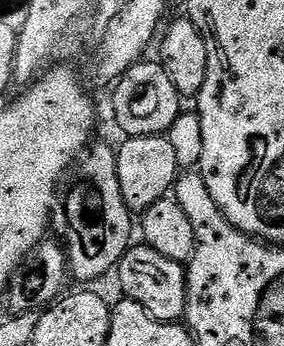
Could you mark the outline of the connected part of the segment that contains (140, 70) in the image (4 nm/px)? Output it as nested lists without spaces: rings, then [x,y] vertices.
[[[141,60],[133,64],[126,73],[111,87],[112,114],[116,117],[116,126],[121,135],[137,138],[138,136],[164,136],[182,113],[182,99],[174,80],[166,76],[159,61]]]

